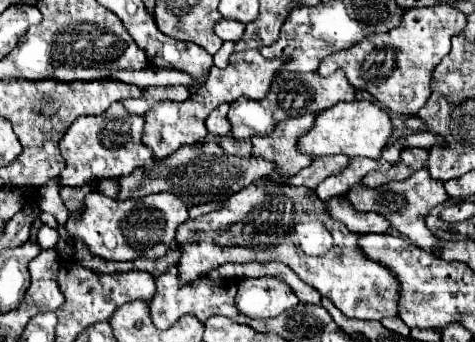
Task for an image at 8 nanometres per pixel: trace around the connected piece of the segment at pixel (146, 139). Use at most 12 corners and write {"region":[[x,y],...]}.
{"region":[[258,49],[212,67],[190,99],[144,113],[142,143],[154,157],[206,137],[220,103],[262,99],[284,59]]}

